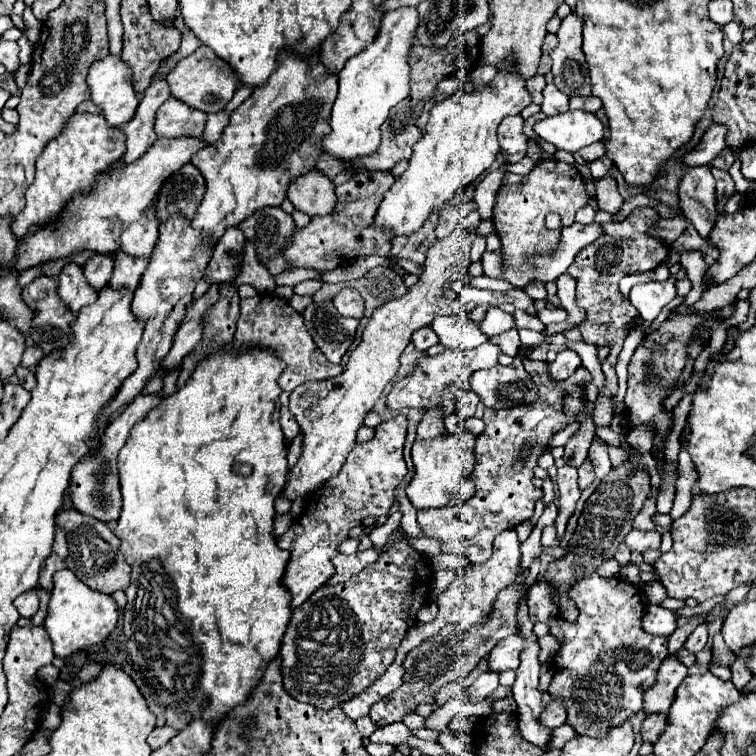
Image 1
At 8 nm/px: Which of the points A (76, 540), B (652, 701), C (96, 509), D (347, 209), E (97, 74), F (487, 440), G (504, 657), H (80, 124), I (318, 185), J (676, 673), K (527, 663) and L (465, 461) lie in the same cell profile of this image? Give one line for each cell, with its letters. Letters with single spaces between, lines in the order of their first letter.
A
B J
C
D
E
F
G
H
I
K
L

